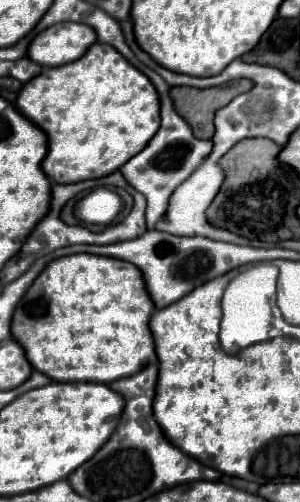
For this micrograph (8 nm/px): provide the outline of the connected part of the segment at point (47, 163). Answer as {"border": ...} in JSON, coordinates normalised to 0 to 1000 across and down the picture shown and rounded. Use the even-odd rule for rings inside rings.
{"border":[[[313,88],[267,120],[187,135],[147,135],[107,155],[53,199],[53,215],[140,255],[160,271],[160,311],[140,323],[153,351],[187,367],[240,367],[300,355],[340,355],[407,335],[533,255],[533,191],[487,147],[447,135],[367,88]]]}

